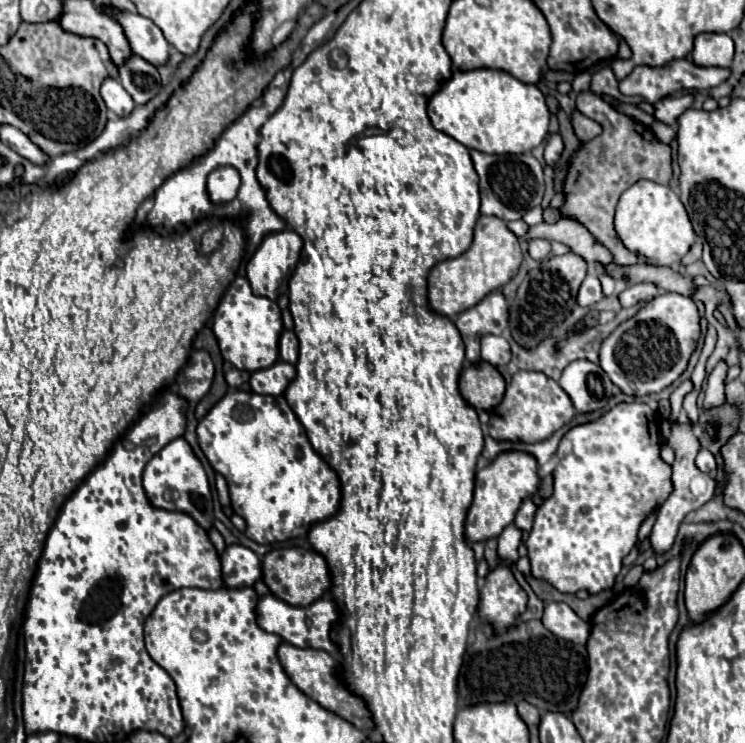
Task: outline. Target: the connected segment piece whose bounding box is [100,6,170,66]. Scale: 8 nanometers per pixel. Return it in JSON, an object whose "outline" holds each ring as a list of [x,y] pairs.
{"outline":[[[100,6],[100,12],[108,14],[122,26],[122,32],[126,34],[126,40],[130,42],[130,48],[134,54],[142,56],[144,60],[148,60],[154,66],[166,64],[168,54],[170,54],[168,42],[162,30],[152,20],[140,14],[118,10],[114,6]]]}

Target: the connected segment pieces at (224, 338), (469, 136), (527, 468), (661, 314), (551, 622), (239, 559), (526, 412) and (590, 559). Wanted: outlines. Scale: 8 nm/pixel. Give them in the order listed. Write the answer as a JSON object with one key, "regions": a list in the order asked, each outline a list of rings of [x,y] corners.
{"regions":[[[[242,276],[230,284],[214,312],[214,334],[226,362],[238,370],[256,372],[278,360],[278,338],[282,334],[282,316],[274,300],[252,294],[250,282]]],[[[454,70],[452,78],[448,82],[444,82],[442,90],[430,98],[428,116],[440,132],[452,136],[454,140],[458,140],[460,144],[464,144],[468,148],[474,148],[474,150],[480,150],[486,154],[530,152],[532,148],[536,148],[544,142],[544,138],[548,134],[548,120],[550,120],[548,106],[544,102],[542,92],[538,90],[538,86],[524,84],[524,82],[516,80],[514,76],[510,76],[506,72],[498,72],[498,70],[470,70],[470,72]]],[[[518,450],[500,452],[490,464],[486,464],[476,472],[474,502],[466,518],[466,538],[470,542],[482,542],[500,536],[500,532],[508,524],[512,524],[522,500],[534,496],[538,492],[538,486],[540,486],[538,462],[532,454],[518,452]]],[[[662,294],[656,296],[654,300],[650,300],[644,308],[640,308],[640,312],[636,316],[632,316],[630,320],[622,322],[604,342],[600,348],[600,366],[602,370],[610,376],[610,380],[620,386],[620,390],[624,394],[630,396],[646,396],[652,392],[660,392],[666,386],[670,386],[688,366],[688,358],[692,356],[696,342],[700,338],[700,314],[698,308],[694,304],[692,298],[682,296],[682,294]]],[[[550,602],[546,604],[542,624],[558,638],[564,638],[568,642],[586,644],[586,638],[590,636],[590,622],[582,620],[568,604],[564,602]]],[[[230,544],[220,556],[222,582],[226,588],[254,586],[262,578],[260,558],[242,544]]],[[[518,372],[512,376],[512,382],[506,386],[504,400],[490,412],[488,434],[494,440],[540,442],[546,440],[562,424],[570,422],[574,414],[576,414],[574,404],[558,382],[554,382],[542,372]]],[[[620,402],[614,408],[610,408],[608,412],[604,412],[598,420],[594,422],[586,422],[586,424],[578,424],[574,428],[570,428],[560,444],[558,444],[558,452],[560,462],[554,470],[554,494],[538,508],[536,518],[534,518],[534,526],[530,530],[530,536],[526,540],[528,546],[528,558],[532,562],[532,576],[538,580],[544,580],[548,584],[552,584],[558,592],[566,592],[566,594],[576,594],[578,590],[586,590],[588,594],[600,594],[604,590],[612,590],[616,576],[620,574],[622,568],[622,558],[634,548],[636,544],[636,536],[640,530],[640,524],[654,512],[660,508],[660,504],[664,504],[664,500],[672,494],[672,478],[670,478],[670,464],[666,464],[660,458],[660,420],[656,416],[656,412],[644,404],[644,402]]]]}

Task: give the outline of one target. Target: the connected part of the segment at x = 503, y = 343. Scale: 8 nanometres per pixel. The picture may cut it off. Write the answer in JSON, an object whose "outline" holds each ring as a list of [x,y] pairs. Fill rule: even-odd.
{"outline":[[[484,336],[482,338],[482,360],[492,366],[506,366],[510,362],[510,344],[504,336]]]}

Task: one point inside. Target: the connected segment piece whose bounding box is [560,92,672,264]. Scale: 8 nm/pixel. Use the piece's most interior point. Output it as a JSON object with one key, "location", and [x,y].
{"location":[624,152]}

